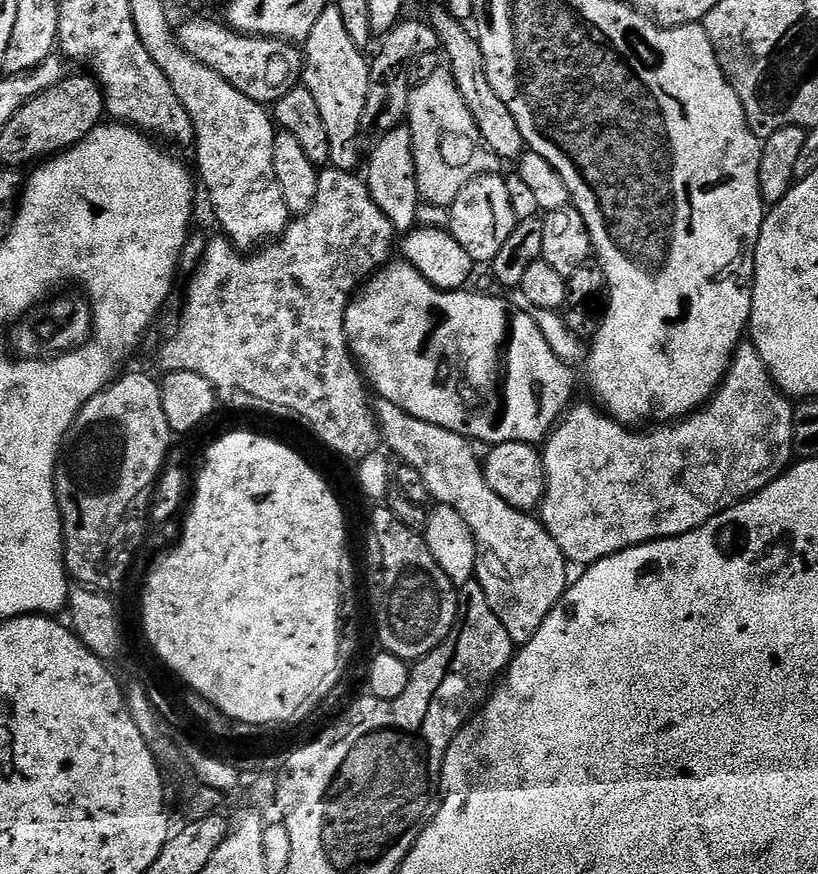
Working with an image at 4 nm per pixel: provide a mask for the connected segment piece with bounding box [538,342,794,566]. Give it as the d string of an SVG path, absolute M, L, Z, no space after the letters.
M750 342L741 343L740 347L736 349L732 363L728 366L728 373L724 375L724 382L717 388L716 395L699 410L677 419L671 426L652 426L647 430L633 430L631 427L612 419L595 403L575 404L573 403L561 415L558 423L543 441L544 496L538 505L540 523L544 525L544 529L550 534L550 538L554 538L554 542L559 546L565 561L571 562L573 565L575 565L574 563L580 564L579 566L596 564L602 558L612 556L615 552L621 552L639 544L649 544L652 540L664 540L668 536L686 534L690 530L702 526L718 513L726 511L727 508L733 508L741 500L746 500L758 490L765 488L771 480L775 480L789 467L794 456L792 451L793 401L772 383L772 376L768 373L767 366L762 362L756 347Z

